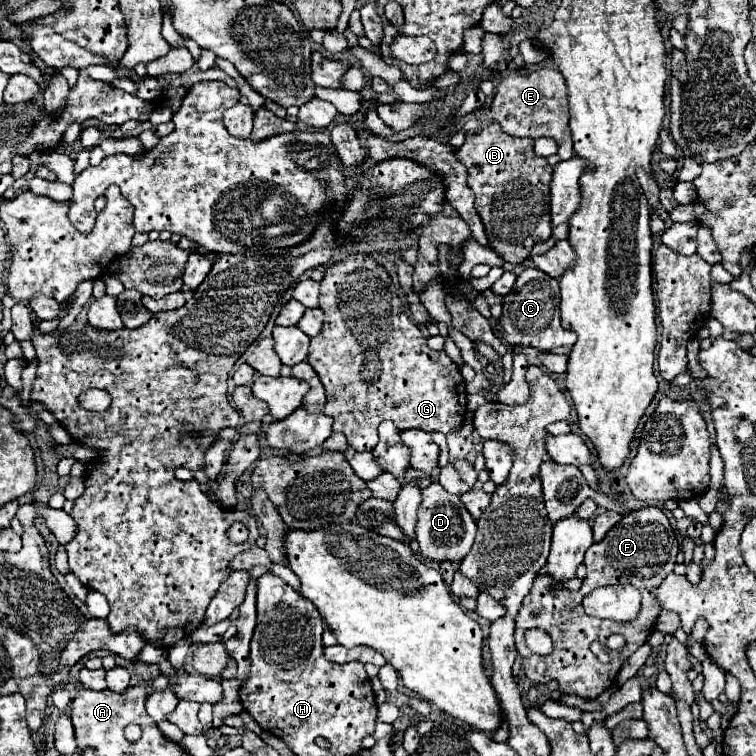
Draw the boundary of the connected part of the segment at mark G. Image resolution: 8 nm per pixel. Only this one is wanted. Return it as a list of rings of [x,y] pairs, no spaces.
[[[346,252],[338,262],[330,264],[320,282],[320,308],[324,310],[324,326],[310,344],[310,366],[326,388],[324,414],[334,418],[334,432],[344,432],[348,444],[356,450],[372,450],[376,446],[376,428],[382,420],[392,420],[400,430],[424,432],[456,432],[466,416],[466,388],[460,368],[444,350],[430,350],[420,328],[408,318],[396,286],[374,260],[366,260],[362,252]]]

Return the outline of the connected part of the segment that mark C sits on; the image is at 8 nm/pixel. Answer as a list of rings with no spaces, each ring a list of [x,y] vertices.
[[[526,268],[522,274],[518,274],[512,290],[502,300],[502,316],[496,322],[496,330],[510,346],[534,346],[542,352],[550,352],[556,346],[572,346],[576,342],[574,332],[560,326],[558,280],[536,268]]]

